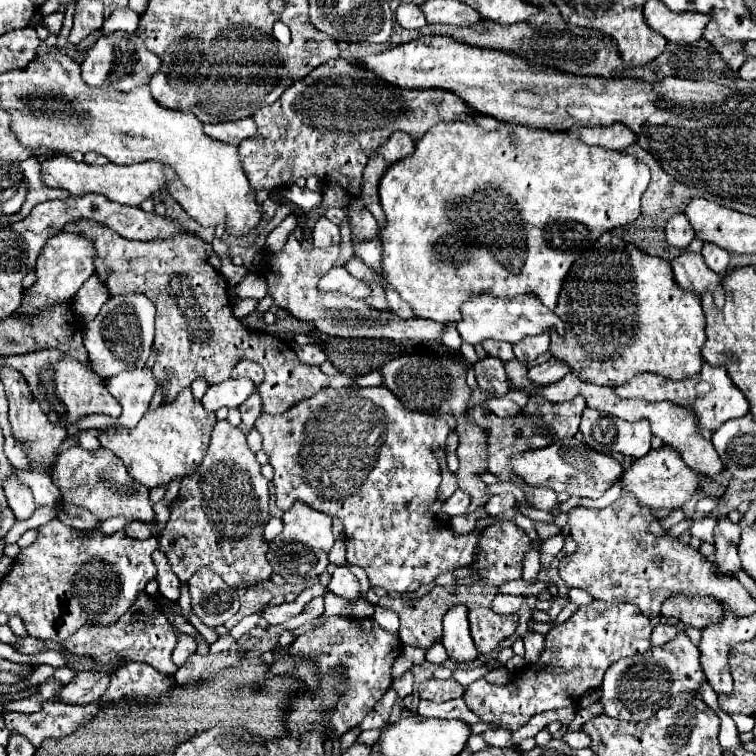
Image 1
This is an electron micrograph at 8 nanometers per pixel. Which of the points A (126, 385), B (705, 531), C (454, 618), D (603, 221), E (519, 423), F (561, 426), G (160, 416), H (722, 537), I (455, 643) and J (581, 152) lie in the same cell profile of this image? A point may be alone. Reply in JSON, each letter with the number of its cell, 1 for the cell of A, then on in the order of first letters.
{"A":1,"B":2,"C":3,"D":4,"E":5,"F":5,"G":6,"H":7,"I":3,"J":4}

